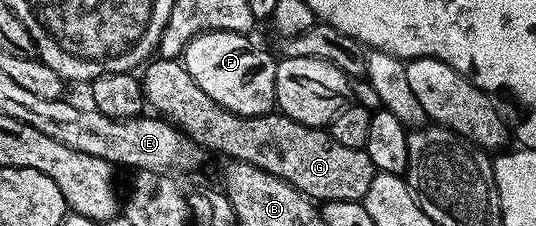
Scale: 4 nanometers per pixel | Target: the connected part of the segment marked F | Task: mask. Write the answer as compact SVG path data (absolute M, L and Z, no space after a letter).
M204 31L196 35L183 52L187 73L195 77L195 85L219 105L237 115L268 115L274 110L275 73L278 60L264 55L240 31Z

